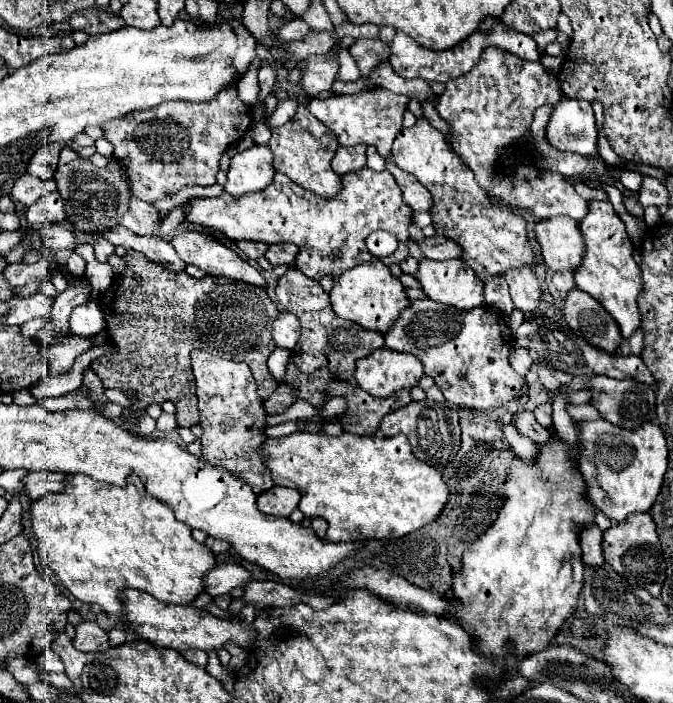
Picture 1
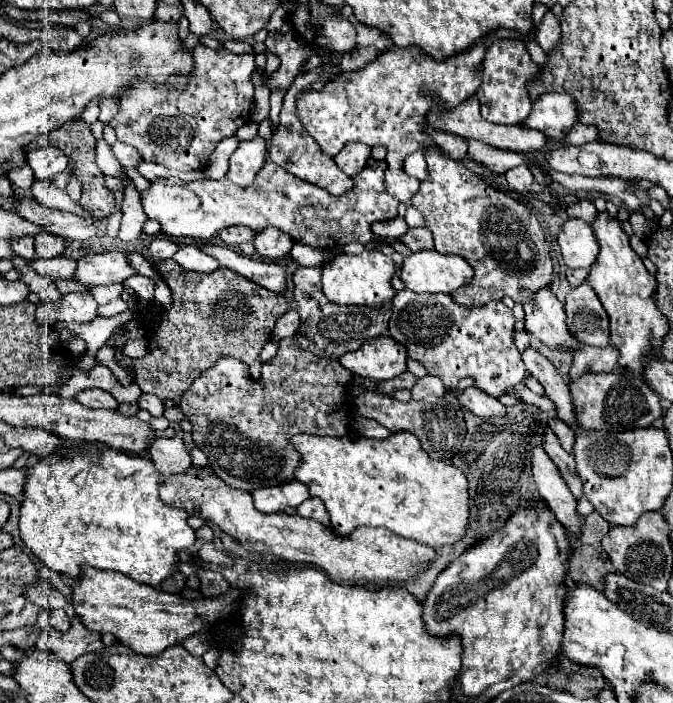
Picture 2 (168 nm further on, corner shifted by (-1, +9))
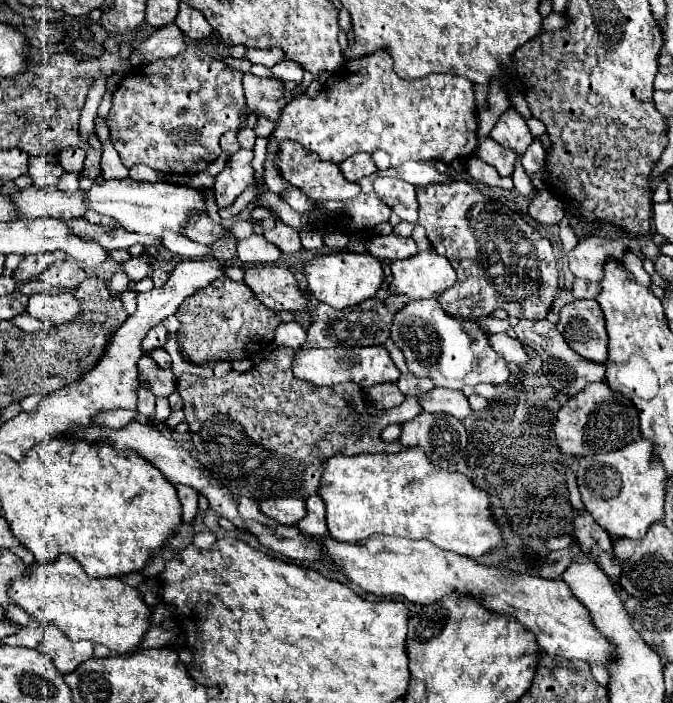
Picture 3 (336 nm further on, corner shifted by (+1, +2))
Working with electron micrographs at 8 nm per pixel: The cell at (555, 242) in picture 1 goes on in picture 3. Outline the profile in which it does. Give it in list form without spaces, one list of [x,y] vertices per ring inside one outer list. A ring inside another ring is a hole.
[[[588,236],[582,238],[578,246],[568,254],[568,264],[576,278],[588,282],[600,282],[604,278],[604,262],[608,258],[616,258],[622,262],[628,250],[630,248],[620,240]]]

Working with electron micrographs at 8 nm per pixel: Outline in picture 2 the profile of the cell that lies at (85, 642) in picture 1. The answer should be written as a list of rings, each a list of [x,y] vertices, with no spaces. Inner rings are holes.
[[[74,615],[70,619],[70,629],[66,633],[60,633],[60,631],[50,629],[50,627],[44,629],[36,647],[42,651],[54,653],[64,663],[72,663],[82,653],[100,651],[104,647],[104,643],[102,643],[98,633],[86,631],[82,621],[78,621],[78,617]]]

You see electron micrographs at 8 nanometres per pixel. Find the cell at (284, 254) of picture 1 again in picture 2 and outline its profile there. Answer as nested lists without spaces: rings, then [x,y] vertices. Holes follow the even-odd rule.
[[[268,227],[264,231],[260,231],[254,239],[254,247],[262,257],[268,259],[282,259],[290,253],[294,241],[292,237],[286,237],[286,233],[282,233],[280,229]]]

